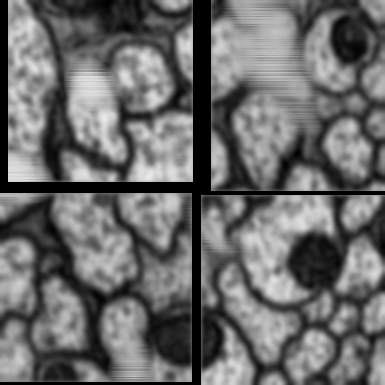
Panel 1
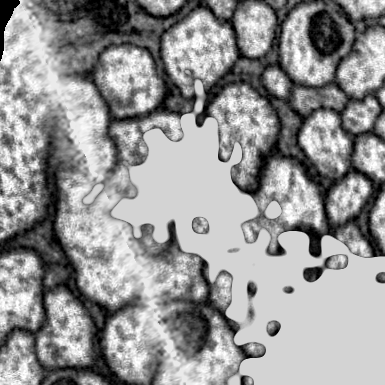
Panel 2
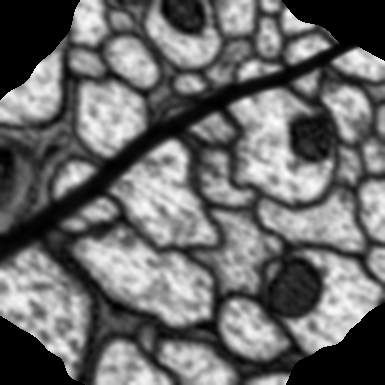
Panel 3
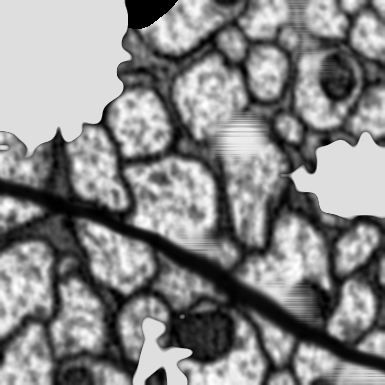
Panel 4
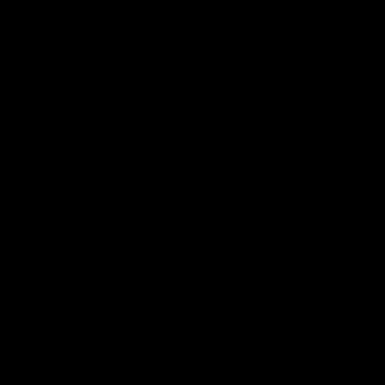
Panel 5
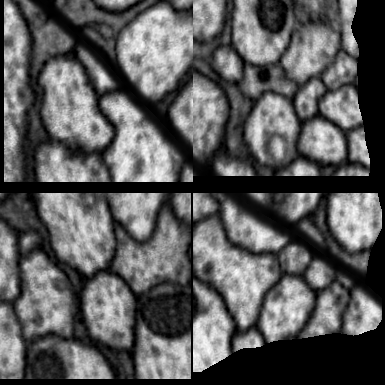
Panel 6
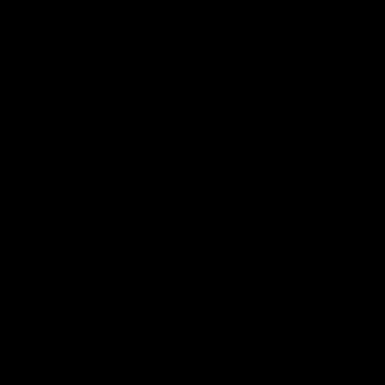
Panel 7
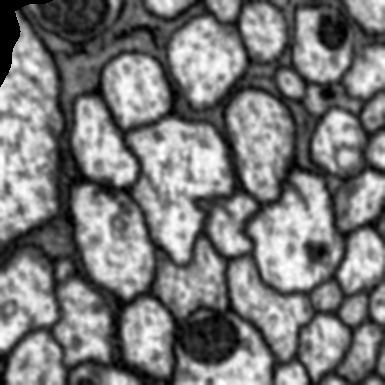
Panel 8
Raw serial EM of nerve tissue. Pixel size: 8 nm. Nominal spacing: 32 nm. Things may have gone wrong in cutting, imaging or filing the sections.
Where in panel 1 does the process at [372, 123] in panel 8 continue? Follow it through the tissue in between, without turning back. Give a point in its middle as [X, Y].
[382, 120]

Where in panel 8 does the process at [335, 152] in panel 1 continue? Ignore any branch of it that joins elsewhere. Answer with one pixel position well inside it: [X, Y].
[339, 129]

